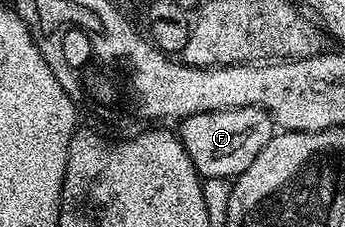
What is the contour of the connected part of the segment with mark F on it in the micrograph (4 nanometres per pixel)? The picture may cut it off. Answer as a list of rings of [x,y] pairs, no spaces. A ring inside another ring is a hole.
[[[241,106],[235,110],[213,110],[188,116],[177,123],[176,133],[202,178],[229,178],[233,180],[244,173],[248,164],[252,164],[252,160],[256,160],[256,156],[260,156],[260,152],[274,137],[276,127],[273,118],[266,110],[261,110],[259,106]]]

